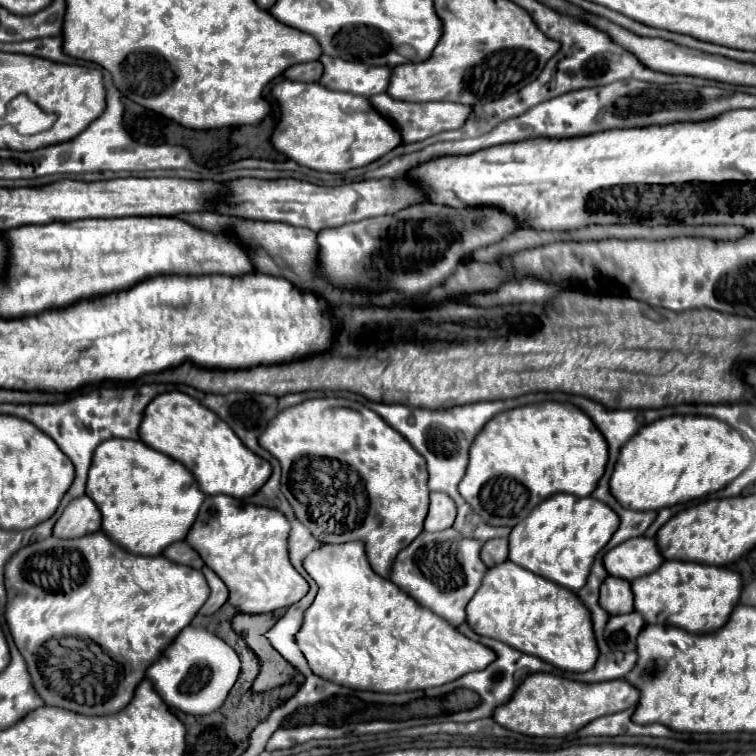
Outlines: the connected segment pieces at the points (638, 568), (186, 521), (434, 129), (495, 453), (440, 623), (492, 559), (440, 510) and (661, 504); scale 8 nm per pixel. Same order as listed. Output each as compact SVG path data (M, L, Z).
M629 538L619 546L611 548L603 556L603 566L611 576L625 580L635 580L649 572L655 572L661 566L663 558L657 552L653 538Z
M125 438L105 440L97 446L85 494L97 504L103 516L101 530L127 552L141 556L159 556L165 546L183 540L197 516L201 500L205 500L205 494L185 466L141 440Z
M377 94L369 98L371 106L383 114L385 118L391 120L391 124L395 126L395 130L401 134L403 144L411 144L411 142L419 142L425 140L433 134L439 134L443 130L455 130L461 128L463 122L467 120L471 108L465 108L461 104L445 104L445 102L429 102L429 104L413 104L413 102L401 102L401 100L393 100L387 94Z
M543 402L529 404L521 408L513 408L497 414L485 428L477 434L477 440L469 450L469 466L459 482L459 494L469 502L469 506L491 526L515 526L529 512L541 504L541 500L565 492L579 498L591 496L597 480L603 476L607 464L607 448L601 440L601 434L593 424L589 424L589 416L585 416L573 404L559 402Z
M361 542L321 544L303 560L303 568L317 582L319 592L313 604L305 610L295 642L305 654L313 674L339 686L371 692L411 692L433 686L443 686L463 674L487 668L497 656L491 648L465 638L437 614L421 608L409 594L401 592L391 580L377 576L365 556Z
M495 538L495 540L487 540L483 546L481 546L481 560L485 562L487 568L495 566L495 564L501 564L507 560L507 540L505 538Z
M431 492L429 514L425 518L425 532L439 532L451 528L455 522L455 502L443 492Z
M667 416L641 428L621 448L609 486L623 508L661 510L725 488L753 462L753 456L751 444L717 418Z

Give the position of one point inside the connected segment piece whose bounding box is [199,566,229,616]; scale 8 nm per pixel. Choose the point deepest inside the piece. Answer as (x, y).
(218, 597)

